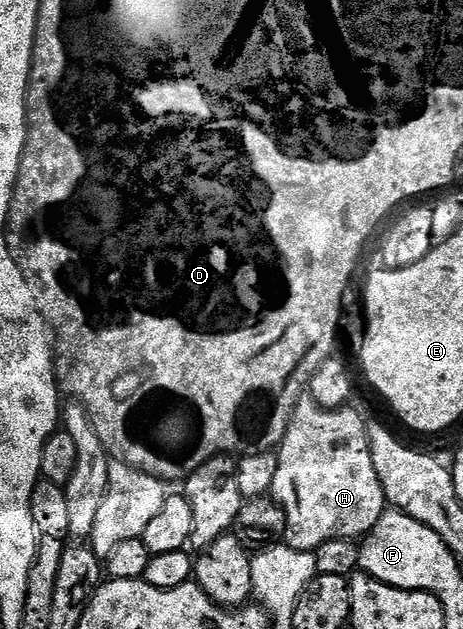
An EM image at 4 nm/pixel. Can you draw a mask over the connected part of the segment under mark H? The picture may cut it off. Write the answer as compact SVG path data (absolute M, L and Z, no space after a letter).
M311 400L299 401L290 427L276 453L276 480L272 497L286 513L285 545L293 550L316 551L320 544L337 538L362 540L388 509L385 490L376 474L366 435L367 423L351 408L324 410Z

